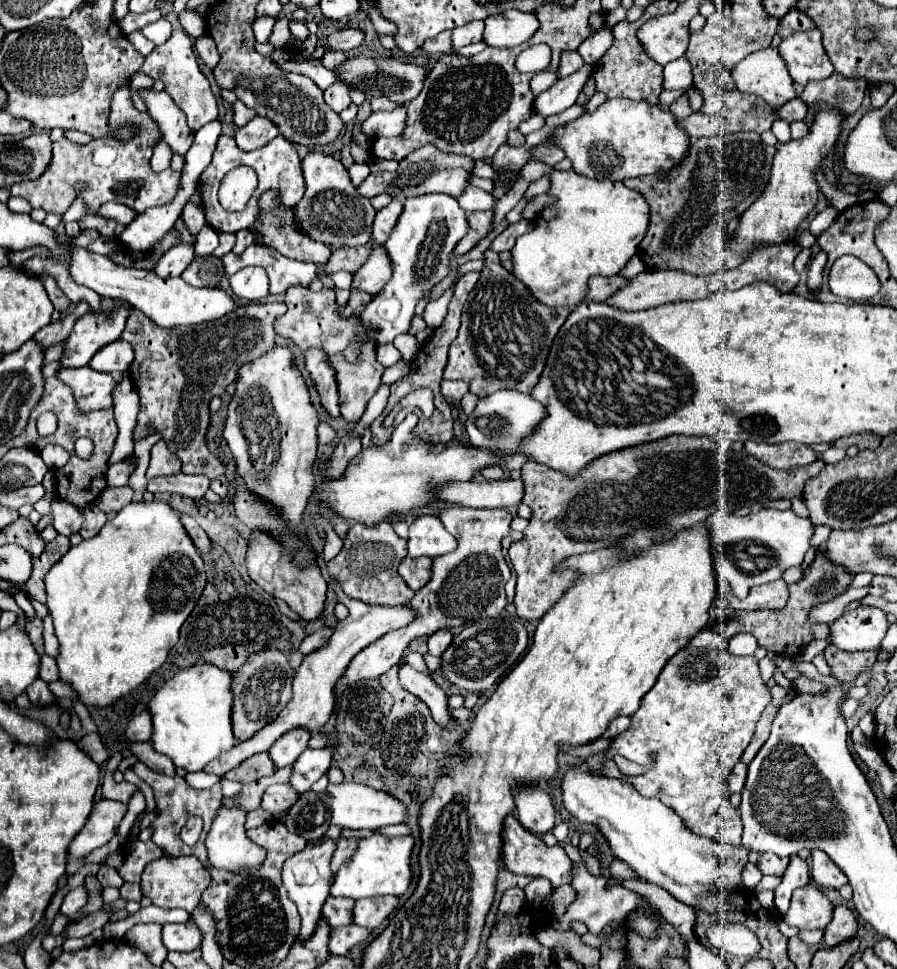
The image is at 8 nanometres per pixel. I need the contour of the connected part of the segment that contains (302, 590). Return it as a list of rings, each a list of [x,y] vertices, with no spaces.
[[[253,535],[247,549],[247,569],[249,577],[265,589],[273,597],[281,597],[303,621],[315,621],[319,619],[327,595],[327,583],[321,575],[319,567],[311,569],[297,569],[291,559],[291,551],[287,551],[281,543],[273,541],[269,535]]]

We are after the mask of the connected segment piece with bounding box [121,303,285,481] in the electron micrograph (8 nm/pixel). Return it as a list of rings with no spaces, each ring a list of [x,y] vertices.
[[[251,303],[235,309],[233,313],[225,315],[223,319],[215,323],[203,323],[197,327],[173,327],[173,329],[163,329],[155,325],[145,313],[139,309],[131,309],[127,317],[125,331],[121,333],[121,339],[131,343],[135,351],[135,361],[129,367],[129,377],[135,383],[135,389],[141,399],[141,409],[139,409],[139,421],[135,427],[135,439],[145,437],[145,427],[153,425],[161,439],[169,445],[169,451],[175,453],[183,465],[193,465],[193,475],[205,475],[211,481],[215,481],[219,475],[223,475],[225,465],[207,449],[205,441],[205,431],[209,427],[209,401],[213,395],[225,393],[225,387],[237,379],[237,369],[261,357],[275,345],[275,331],[273,331],[273,321],[285,313],[283,303]]]

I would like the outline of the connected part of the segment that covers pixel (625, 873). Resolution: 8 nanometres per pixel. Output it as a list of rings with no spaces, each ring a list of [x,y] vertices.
[[[615,859],[613,863],[611,863],[611,875],[613,877],[621,877],[621,879],[639,879],[639,877],[635,877],[635,871],[627,865],[627,863],[623,863],[623,861],[619,861],[619,859]]]

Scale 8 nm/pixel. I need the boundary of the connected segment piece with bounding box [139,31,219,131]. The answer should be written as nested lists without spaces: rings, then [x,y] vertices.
[[[173,31],[173,35],[169,37],[167,43],[155,47],[153,53],[149,57],[145,57],[143,65],[139,67],[139,73],[149,75],[153,81],[157,81],[157,79],[163,81],[165,91],[171,95],[175,105],[179,109],[183,109],[187,115],[197,115],[199,117],[199,119],[197,117],[187,119],[191,131],[195,131],[195,129],[199,129],[199,127],[203,127],[209,121],[219,117],[215,95],[211,91],[211,85],[209,85],[207,77],[199,71],[199,61],[197,61],[197,55],[193,51],[193,41],[191,41],[191,37],[187,37],[187,33]]]

